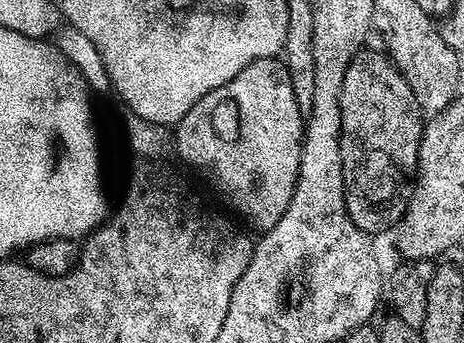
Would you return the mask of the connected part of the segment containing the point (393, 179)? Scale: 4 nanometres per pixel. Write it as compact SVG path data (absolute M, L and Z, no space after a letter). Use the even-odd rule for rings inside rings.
M364 49L353 57L349 69L345 69L345 85L341 85L341 169L345 185L345 205L353 225L366 235L378 237L382 231L396 226L407 212L407 201L419 169L419 142L425 126L424 116L413 97L413 89L405 81L395 64L382 50Z

